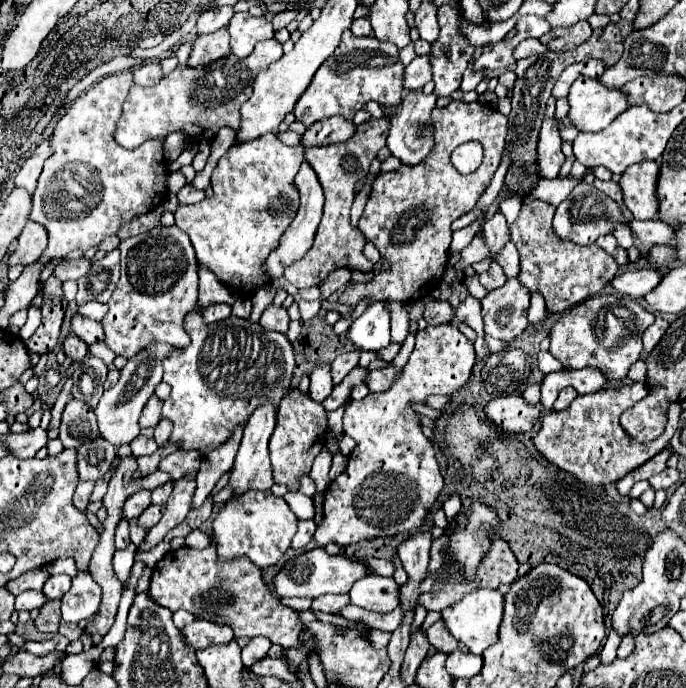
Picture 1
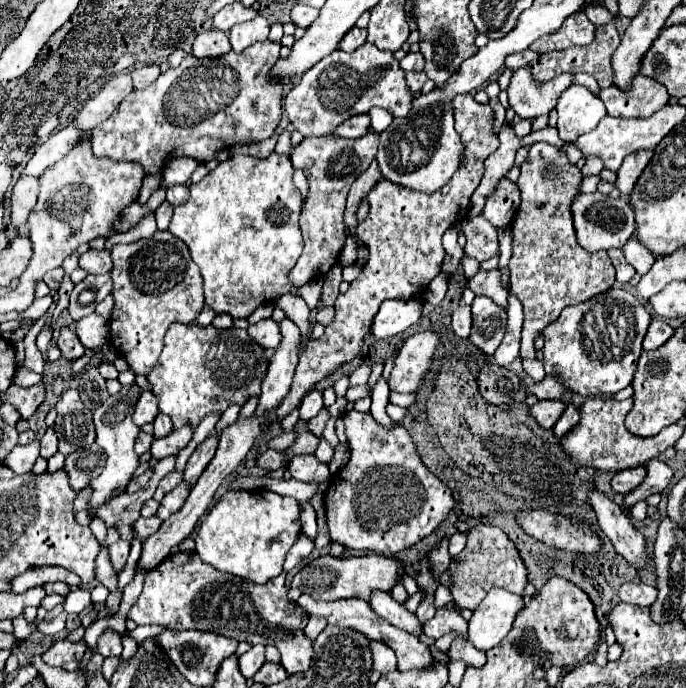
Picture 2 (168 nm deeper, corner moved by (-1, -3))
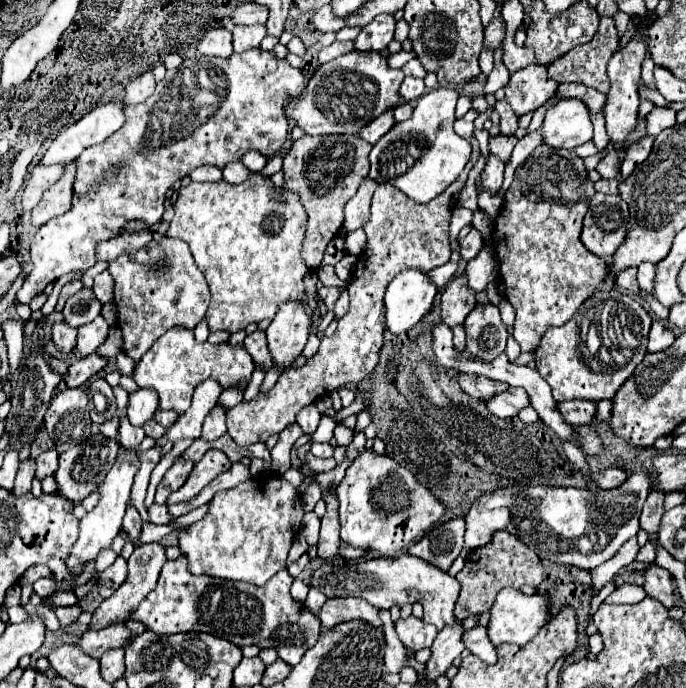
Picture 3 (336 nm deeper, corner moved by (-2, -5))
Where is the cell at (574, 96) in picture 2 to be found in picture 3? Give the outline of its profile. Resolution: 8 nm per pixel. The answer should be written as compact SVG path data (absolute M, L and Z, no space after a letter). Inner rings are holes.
M576 98L560 100L546 110L542 122L542 140L552 148L574 150L592 138L590 112Z

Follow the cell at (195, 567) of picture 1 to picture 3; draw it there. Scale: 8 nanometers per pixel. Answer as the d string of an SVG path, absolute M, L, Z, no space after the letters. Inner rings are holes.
M176 558L164 564L156 588L140 602L138 610L130 616L140 620L154 634L176 632L208 632L226 638L236 646L254 644L258 648L274 648L278 656L296 666L304 652L316 644L320 636L318 618L300 602L292 600L292 576L280 570L266 586L252 586L246 582L230 582L220 578L194 578L186 570L186 558Z

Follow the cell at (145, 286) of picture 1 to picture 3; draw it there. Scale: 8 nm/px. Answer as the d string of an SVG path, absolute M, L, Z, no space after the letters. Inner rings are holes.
M162 238L160 242L152 240L144 248L112 260L108 272L114 278L114 304L118 306L124 352L134 362L138 362L170 328L186 326L192 330L204 318L210 304L204 274L196 268L186 242L176 238Z

